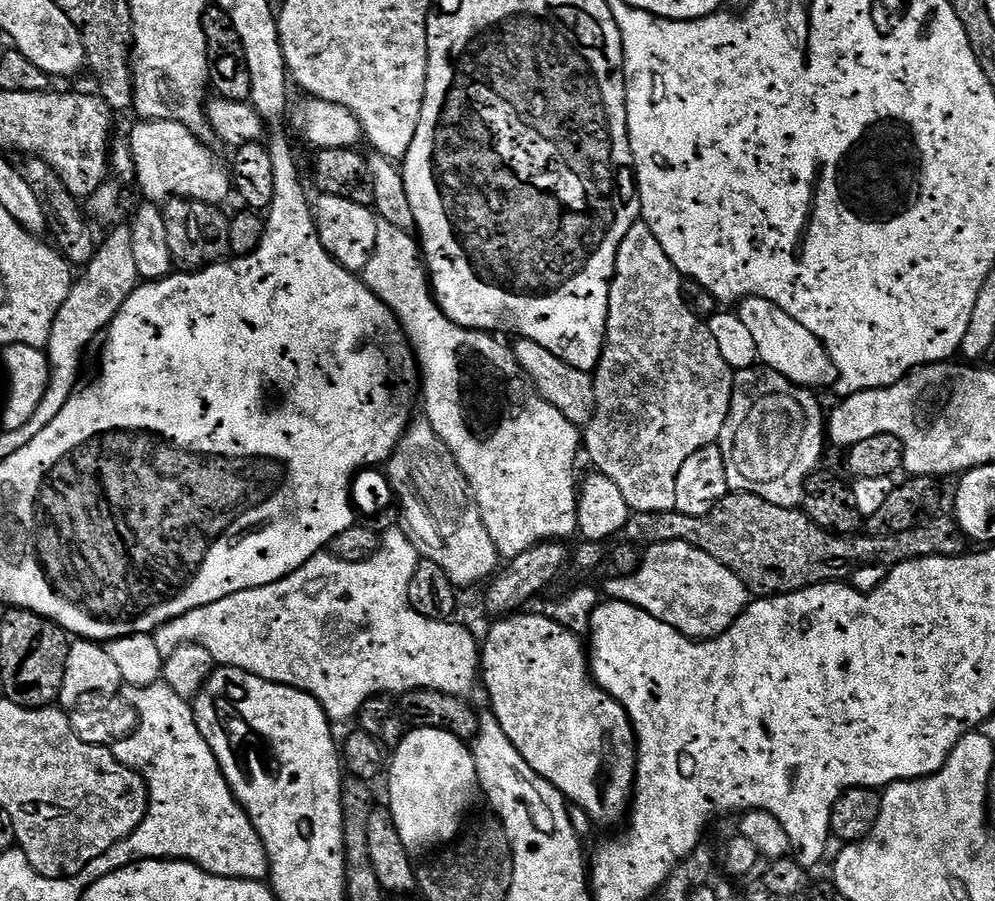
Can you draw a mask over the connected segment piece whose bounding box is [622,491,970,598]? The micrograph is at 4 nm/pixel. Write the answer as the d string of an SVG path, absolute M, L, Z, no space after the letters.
M729 491L721 498L708 516L690 517L687 514L670 512L632 512L628 517L622 533L623 539L647 550L666 542L686 542L722 562L748 587L753 597L785 596L788 592L797 592L810 588L813 584L834 584L851 581L851 576L859 568L868 568L871 564L885 564L891 570L902 562L910 562L918 558L934 558L935 556L963 556L969 551L970 544L960 531L951 515L937 514L931 520L914 526L914 530L888 532L887 534L849 534L838 536L835 532L827 532L819 528L813 520L800 508L784 508L776 502L766 502L766 498L758 498L749 492Z

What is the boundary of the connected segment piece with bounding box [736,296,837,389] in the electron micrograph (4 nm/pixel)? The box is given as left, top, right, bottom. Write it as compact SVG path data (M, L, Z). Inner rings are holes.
M748 296L739 303L736 313L754 337L760 355L759 363L763 367L782 374L782 378L786 378L793 386L801 389L831 387L835 383L836 368L824 344L815 338L806 326L802 326L802 322L795 321L781 307L775 306L761 296Z

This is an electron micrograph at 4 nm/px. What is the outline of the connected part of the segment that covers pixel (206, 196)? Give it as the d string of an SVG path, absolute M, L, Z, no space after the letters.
M140 120L132 132L130 147L134 166L136 167L135 187L140 187L143 199L148 202L167 202L173 198L182 200L197 200L207 204L223 205L228 192L233 191L234 185L227 167L220 165L220 160L204 145L201 137L194 135L186 126L173 120Z

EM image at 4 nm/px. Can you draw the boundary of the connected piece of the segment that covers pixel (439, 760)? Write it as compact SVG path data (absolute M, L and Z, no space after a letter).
M413 727L411 730L405 731L403 738L396 745L390 756L390 763L386 768L386 780L388 776L388 800L386 807L390 810L390 814L394 814L394 826L398 826L401 834L409 834L412 832L412 837L407 837L406 843L413 853L424 852L427 848L436 848L439 844L444 844L447 840L455 841L461 835L462 827L460 823L464 820L464 815L468 812L468 807L472 804L472 799L475 798L476 792L478 796L478 781L476 779L476 759L472 756L472 748L465 741L460 740L454 734L450 734L441 728L418 728Z

